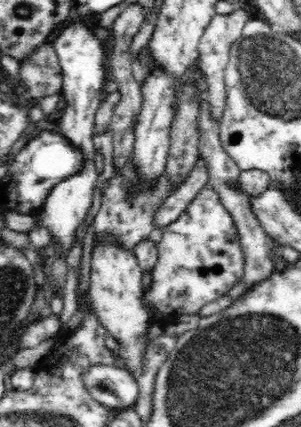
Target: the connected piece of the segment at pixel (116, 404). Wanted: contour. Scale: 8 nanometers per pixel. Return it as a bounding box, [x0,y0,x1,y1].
[86,366,140,408]

